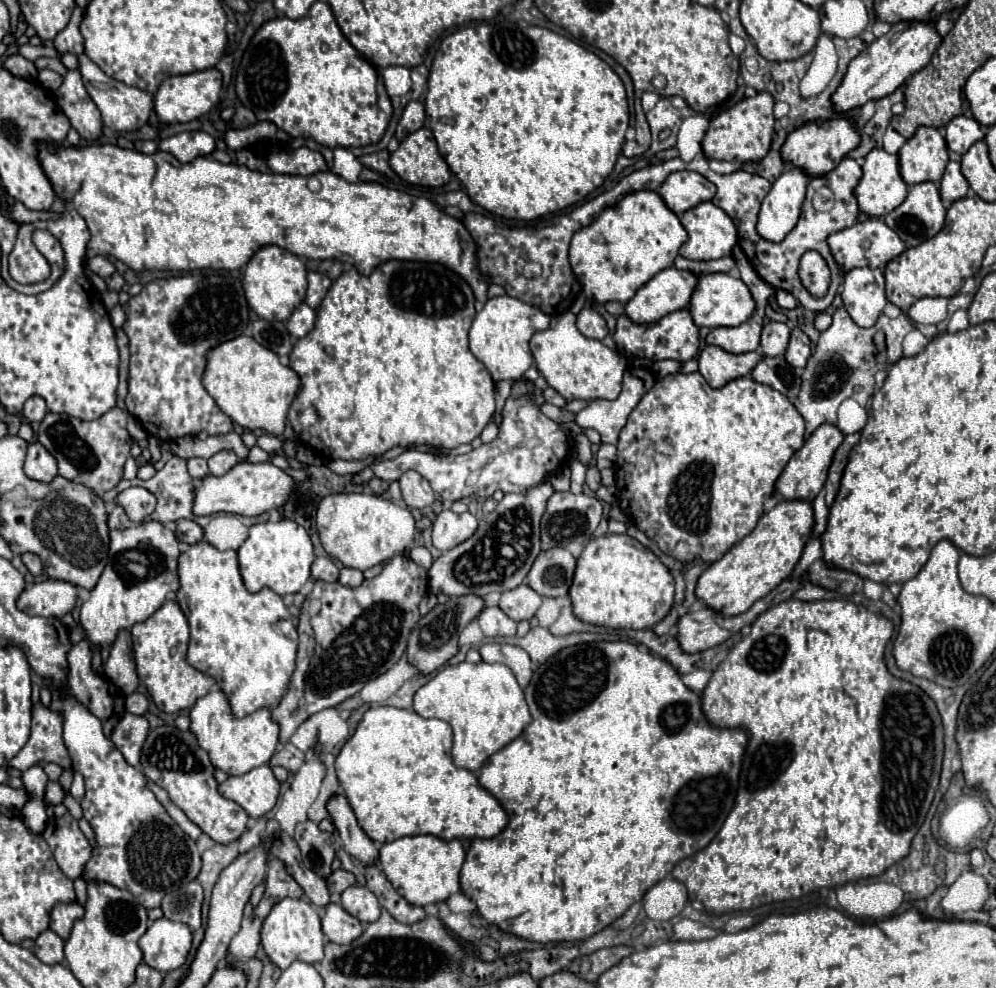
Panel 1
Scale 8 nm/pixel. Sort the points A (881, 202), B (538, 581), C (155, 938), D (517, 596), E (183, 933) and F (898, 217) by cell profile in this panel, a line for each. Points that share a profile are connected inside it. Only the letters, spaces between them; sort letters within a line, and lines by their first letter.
A
B
C E
D
F

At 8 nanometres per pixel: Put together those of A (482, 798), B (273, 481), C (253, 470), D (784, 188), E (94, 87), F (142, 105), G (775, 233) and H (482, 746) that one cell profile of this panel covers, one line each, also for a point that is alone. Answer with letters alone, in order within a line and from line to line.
A
B C
D G
E F
H

